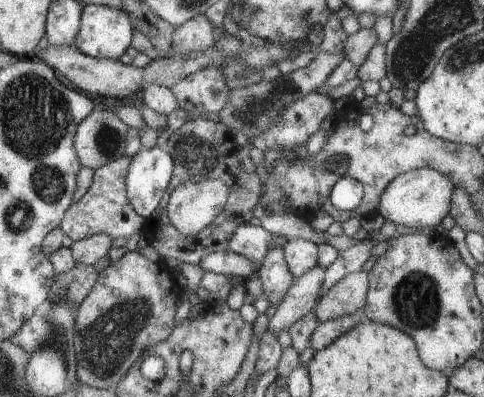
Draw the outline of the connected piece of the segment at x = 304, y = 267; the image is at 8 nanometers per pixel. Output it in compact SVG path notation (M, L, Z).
M296 238L284 244L284 257L293 277L310 272L318 261L318 245L310 240Z

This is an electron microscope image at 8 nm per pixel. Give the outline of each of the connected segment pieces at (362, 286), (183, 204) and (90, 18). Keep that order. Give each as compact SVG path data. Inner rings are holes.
M362 271L354 272L336 282L317 302L316 316L319 323L363 310L368 288L368 273Z
M189 180L172 192L168 217L182 235L196 236L227 209L228 198L228 186L222 180Z
M88 4L83 6L80 30L72 46L80 54L86 54L92 58L119 60L131 47L133 37L133 25L125 11L110 8L110 6Z

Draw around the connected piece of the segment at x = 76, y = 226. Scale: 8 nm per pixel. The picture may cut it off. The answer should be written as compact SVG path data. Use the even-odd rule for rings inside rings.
M120 156L104 167L94 169L92 185L80 200L66 210L60 230L72 241L80 241L90 236L104 234L112 239L124 237L130 239L136 232L141 233L146 219L140 217L126 198L126 184L124 176L128 174L128 166L132 156Z

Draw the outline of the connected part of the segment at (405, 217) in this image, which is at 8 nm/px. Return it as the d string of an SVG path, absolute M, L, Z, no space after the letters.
M427 167L410 170L396 176L386 186L380 200L378 213L384 217L385 221L390 221L395 225L401 224L412 231L429 230L442 223L450 213L454 190L452 178L448 178L442 172Z

